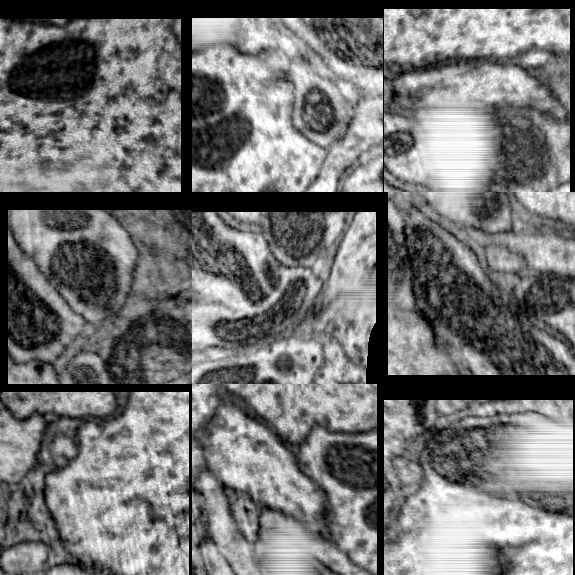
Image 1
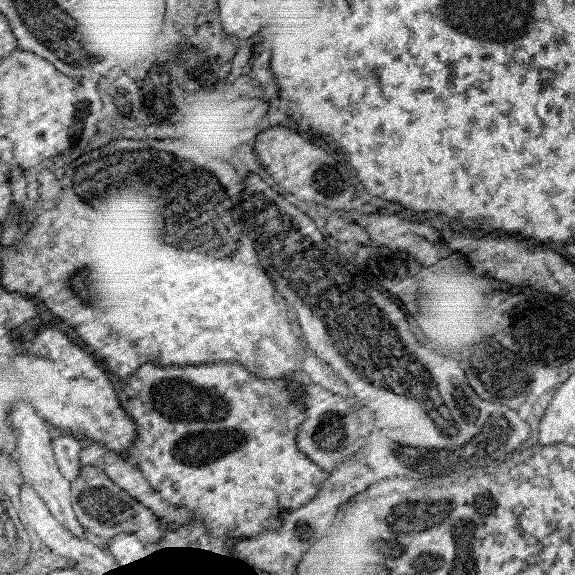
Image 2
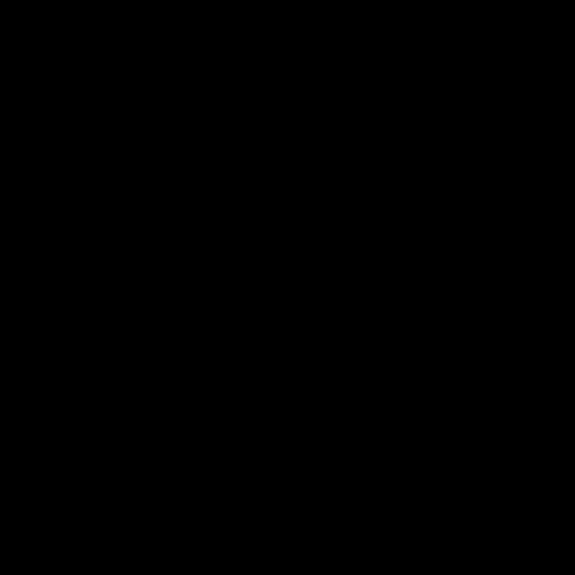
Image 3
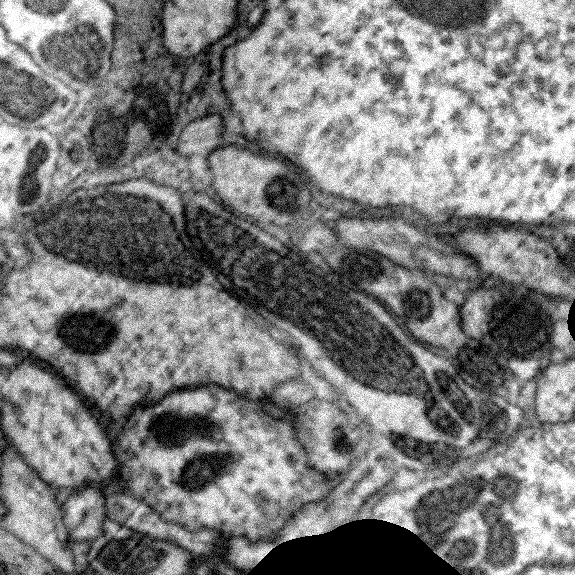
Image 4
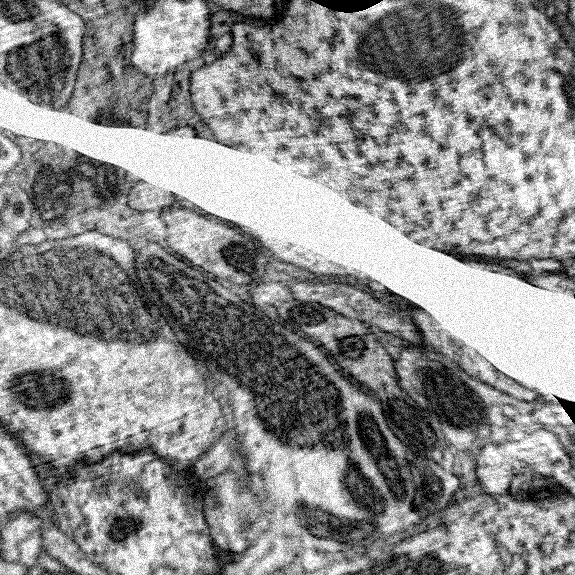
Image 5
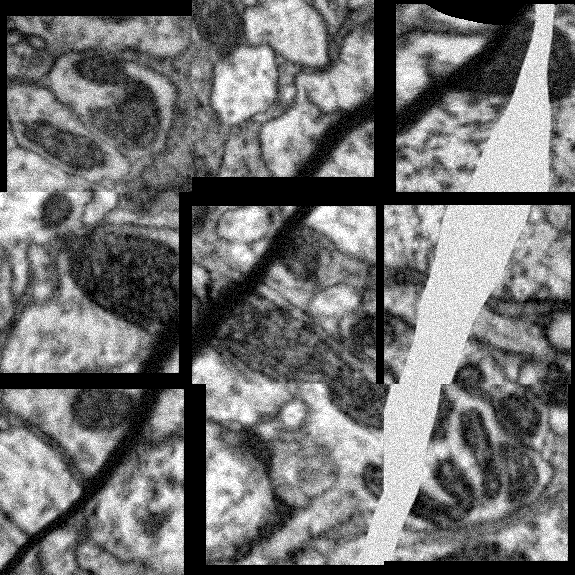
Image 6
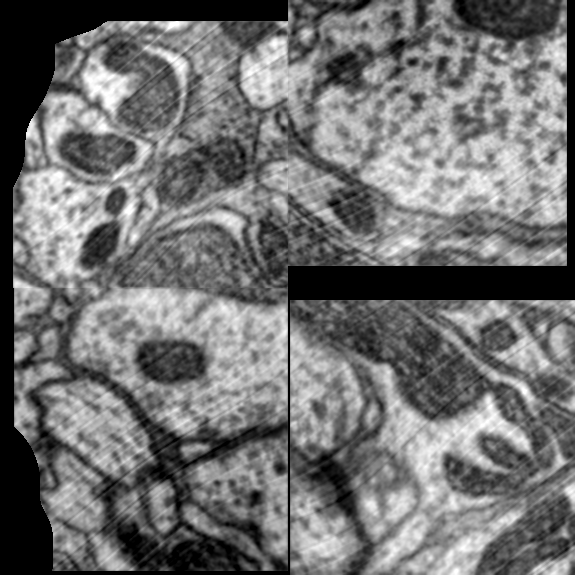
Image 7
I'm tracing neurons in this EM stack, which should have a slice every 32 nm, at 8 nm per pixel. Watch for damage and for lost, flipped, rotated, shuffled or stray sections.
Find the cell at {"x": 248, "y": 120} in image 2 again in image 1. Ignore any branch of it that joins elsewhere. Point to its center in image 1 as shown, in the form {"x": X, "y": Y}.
{"x": 24, "y": 558}

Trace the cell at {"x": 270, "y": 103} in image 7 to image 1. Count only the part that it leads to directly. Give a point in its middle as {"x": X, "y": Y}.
{"x": 6, "y": 444}

